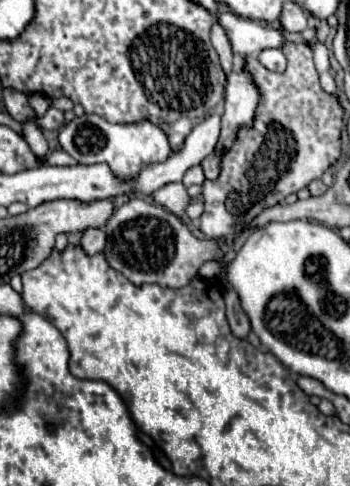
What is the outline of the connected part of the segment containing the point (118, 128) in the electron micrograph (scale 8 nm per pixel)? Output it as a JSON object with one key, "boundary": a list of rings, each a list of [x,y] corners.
{"boundary":[[[85,114],[83,118],[75,118],[67,122],[59,130],[59,144],[61,148],[71,154],[79,164],[109,164],[111,172],[119,180],[135,180],[143,166],[163,162],[171,156],[171,146],[167,142],[167,134],[153,126],[151,122],[139,124],[111,124],[97,114]]]}

